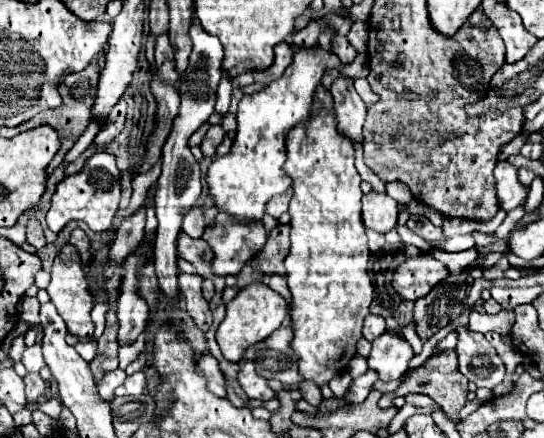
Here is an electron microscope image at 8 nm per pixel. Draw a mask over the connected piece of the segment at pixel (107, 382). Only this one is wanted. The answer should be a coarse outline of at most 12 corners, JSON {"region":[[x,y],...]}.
{"region":[[121,369],[105,373],[97,383],[105,401],[113,401],[113,391],[125,381]]}

